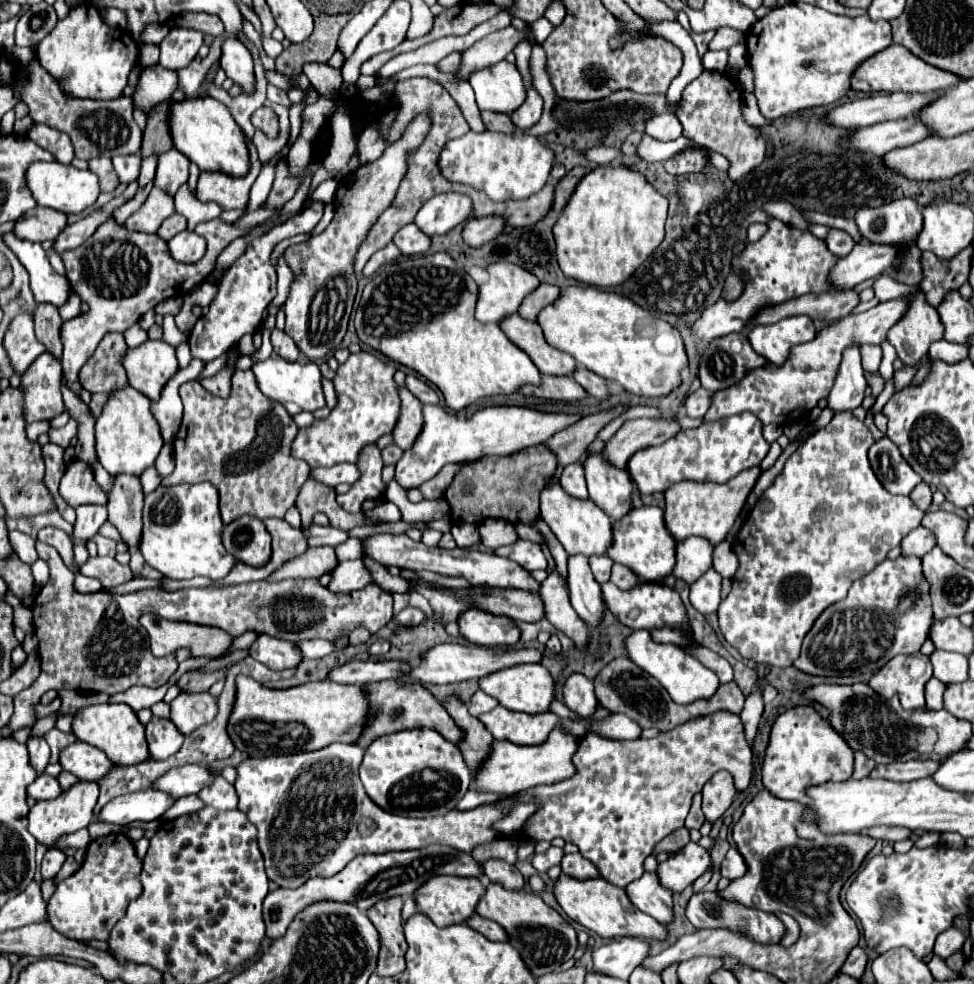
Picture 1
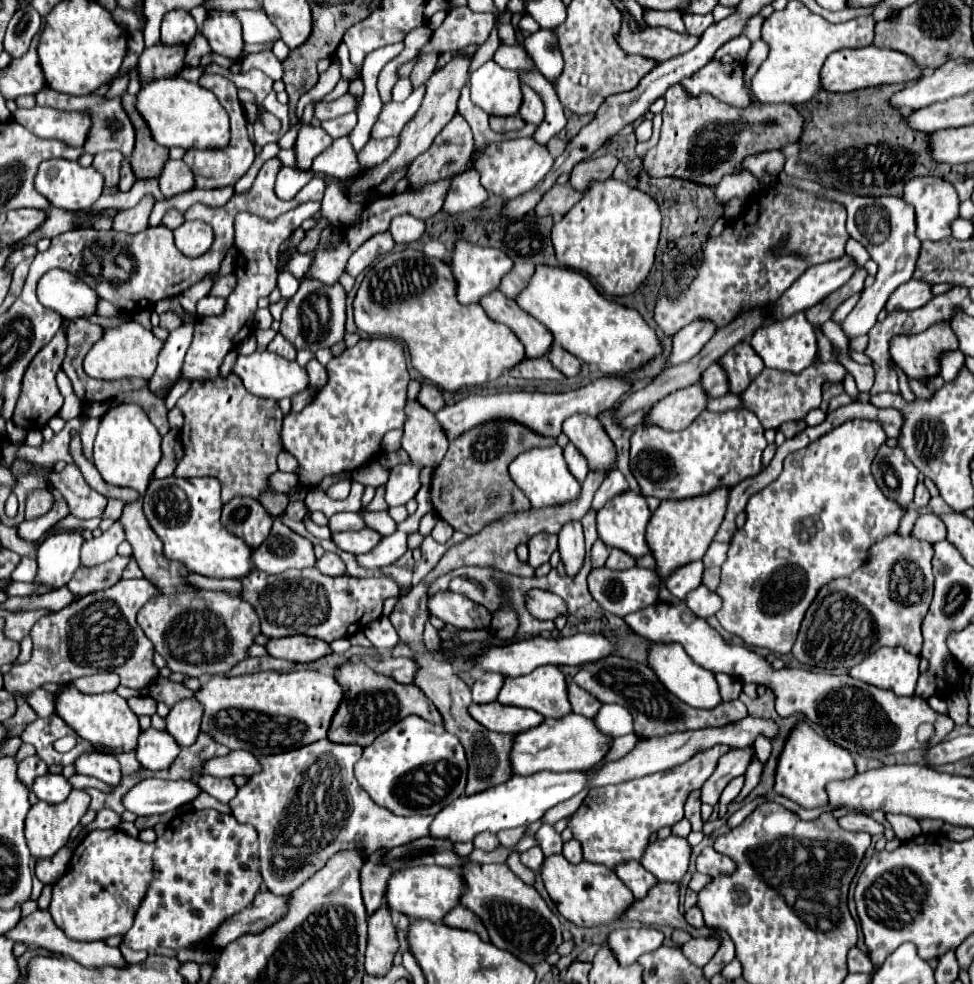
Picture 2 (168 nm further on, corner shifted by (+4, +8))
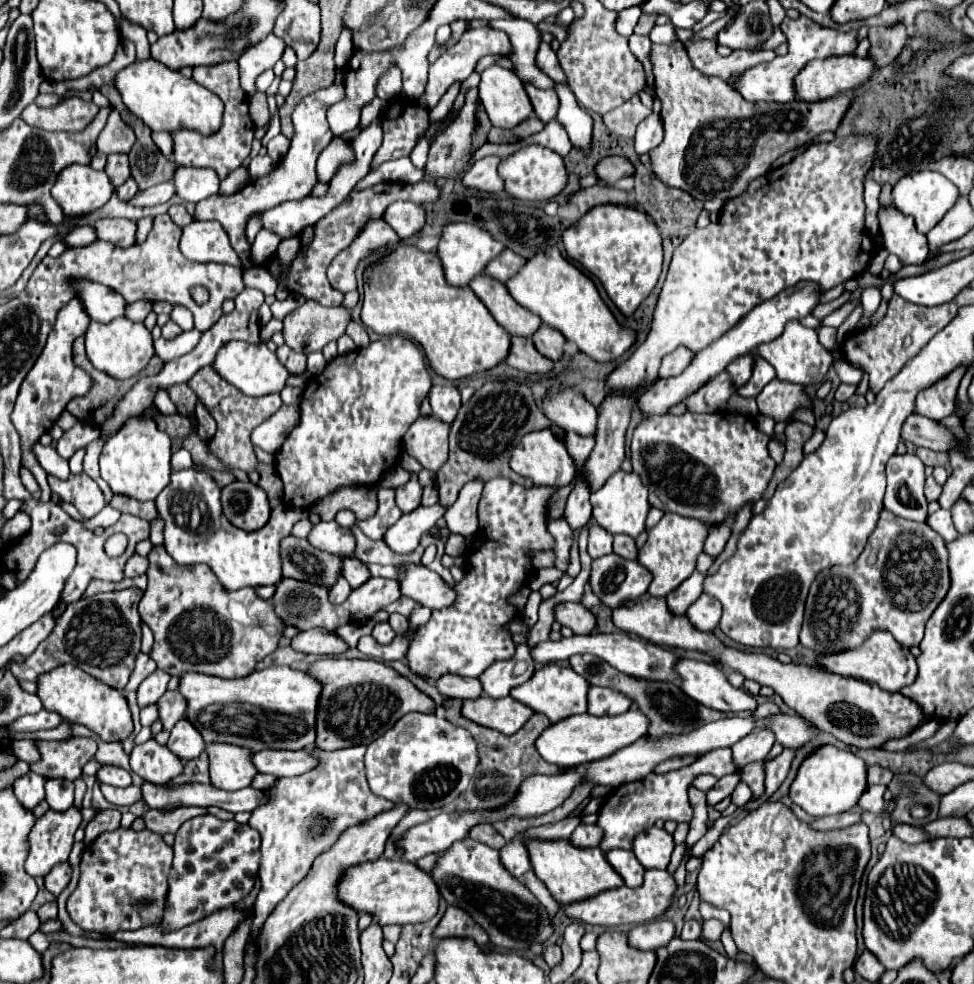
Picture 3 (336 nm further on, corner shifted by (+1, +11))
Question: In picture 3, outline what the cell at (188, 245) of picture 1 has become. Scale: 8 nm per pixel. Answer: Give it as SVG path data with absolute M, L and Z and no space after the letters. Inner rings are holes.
M191 222L183 228L181 252L193 262L217 262L241 266L237 252L229 244L229 236L217 222Z

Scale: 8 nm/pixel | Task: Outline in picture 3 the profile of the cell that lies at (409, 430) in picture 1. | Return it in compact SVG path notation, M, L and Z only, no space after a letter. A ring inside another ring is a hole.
M421 416L407 430L403 438L403 450L417 458L423 468L437 472L447 462L447 434L449 424L437 420L435 416Z

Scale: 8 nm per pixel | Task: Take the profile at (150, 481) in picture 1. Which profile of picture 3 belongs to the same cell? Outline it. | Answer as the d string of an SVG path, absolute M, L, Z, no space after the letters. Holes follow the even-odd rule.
M181 448L177 454L173 454L173 458L171 458L171 466L173 466L173 470L183 470L183 468L191 468L193 466L193 460L191 460L191 454L185 450L185 448Z

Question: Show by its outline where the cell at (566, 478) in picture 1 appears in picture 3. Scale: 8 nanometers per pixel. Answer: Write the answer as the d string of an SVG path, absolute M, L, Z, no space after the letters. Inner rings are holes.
M567 432L565 444L567 444L567 452L575 458L575 462L583 464L595 446L595 440L593 436L579 436L577 432Z

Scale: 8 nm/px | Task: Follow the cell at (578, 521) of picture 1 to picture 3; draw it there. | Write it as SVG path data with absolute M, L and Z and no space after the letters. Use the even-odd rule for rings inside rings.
M545 428L541 432L529 432L527 436L523 436L523 440L515 446L515 452L511 452L511 468L521 476L531 478L537 486L563 486L569 484L575 474L571 456L563 448L563 442L555 438L551 428Z

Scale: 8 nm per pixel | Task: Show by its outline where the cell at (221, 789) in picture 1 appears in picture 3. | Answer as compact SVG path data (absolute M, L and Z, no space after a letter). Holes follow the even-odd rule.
M207 744L205 752L209 754L211 784L219 790L241 790L251 786L253 778L259 774L251 764L253 750L249 748L235 744Z

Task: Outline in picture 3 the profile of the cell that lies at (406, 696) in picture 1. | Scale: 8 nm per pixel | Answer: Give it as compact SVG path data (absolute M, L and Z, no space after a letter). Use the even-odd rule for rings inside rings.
M323 658L313 662L307 668L307 674L323 684L315 738L315 746L321 750L331 752L355 744L369 746L407 712L435 712L435 702L427 694L419 692L407 678L377 660Z

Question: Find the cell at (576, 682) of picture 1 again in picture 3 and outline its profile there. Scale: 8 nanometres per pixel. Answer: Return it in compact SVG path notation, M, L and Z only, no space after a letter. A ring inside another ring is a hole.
M589 688L589 714L595 716L615 716L629 710L633 700L611 688Z

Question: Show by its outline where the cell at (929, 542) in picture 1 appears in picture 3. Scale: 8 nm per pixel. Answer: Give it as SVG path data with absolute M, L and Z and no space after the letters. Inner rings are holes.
M937 510L935 514L929 516L929 526L939 534L943 536L945 542L951 542L957 538L957 530L953 526L953 520L951 520L951 512L949 510Z

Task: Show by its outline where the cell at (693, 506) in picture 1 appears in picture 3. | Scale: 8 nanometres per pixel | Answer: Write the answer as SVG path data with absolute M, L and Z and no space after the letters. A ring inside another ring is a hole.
M663 514L657 526L649 530L649 540L639 550L637 562L643 564L651 574L653 582L649 586L649 594L655 598L665 598L673 592L683 580L687 580L695 570L695 560L703 552L703 542L707 538L707 528L691 518L683 518L677 514Z

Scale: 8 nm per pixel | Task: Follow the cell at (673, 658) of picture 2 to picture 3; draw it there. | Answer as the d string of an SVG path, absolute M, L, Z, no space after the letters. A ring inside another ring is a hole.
M681 660L677 664L677 674L681 676L681 690L707 708L719 712L753 712L757 708L755 698L747 690L731 686L723 670L715 664Z

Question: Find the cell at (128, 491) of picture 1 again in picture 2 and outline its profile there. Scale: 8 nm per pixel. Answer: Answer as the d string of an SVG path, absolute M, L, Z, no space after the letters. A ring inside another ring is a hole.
M142 499L124 503L118 523L124 527L126 541L132 545L132 555L144 577L162 591L160 597L150 599L138 611L138 625L154 643L154 649L168 661L168 667L174 673L200 677L224 675L232 665L242 661L254 637L260 633L260 621L252 605L226 591L198 591L188 587L182 577L182 567L162 555L162 543L142 513Z

